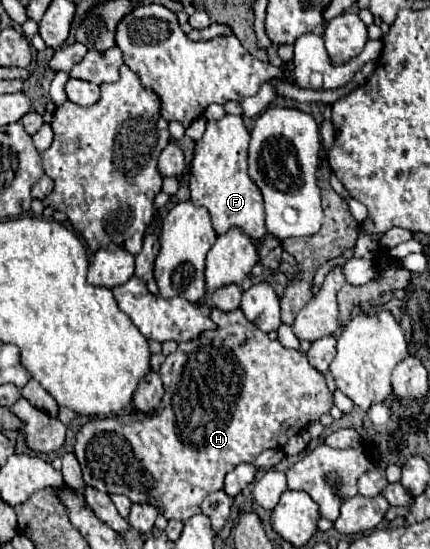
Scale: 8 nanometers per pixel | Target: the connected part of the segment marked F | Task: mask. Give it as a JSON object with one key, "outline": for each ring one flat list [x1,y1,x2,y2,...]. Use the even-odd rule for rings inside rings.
{"outline":[[227,114,221,120,207,122,207,130,193,150,189,192,193,204,205,206,209,210,213,230,219,236,231,228,239,228,255,242,261,242,267,236,263,196,247,174,247,146,249,130,245,128,241,116]]}

